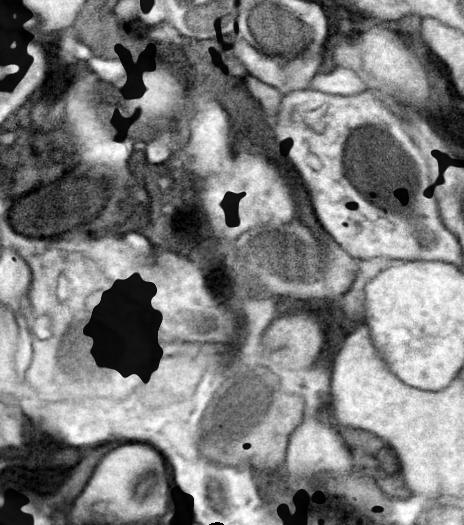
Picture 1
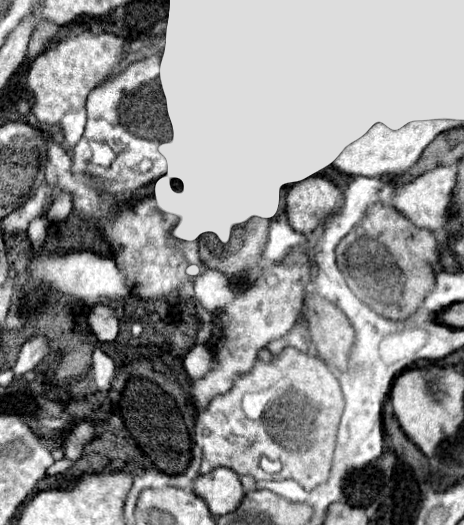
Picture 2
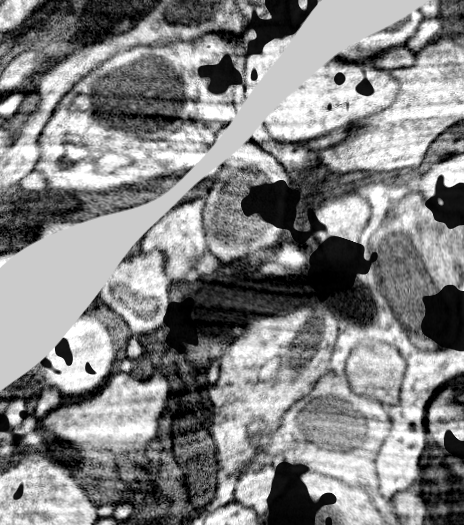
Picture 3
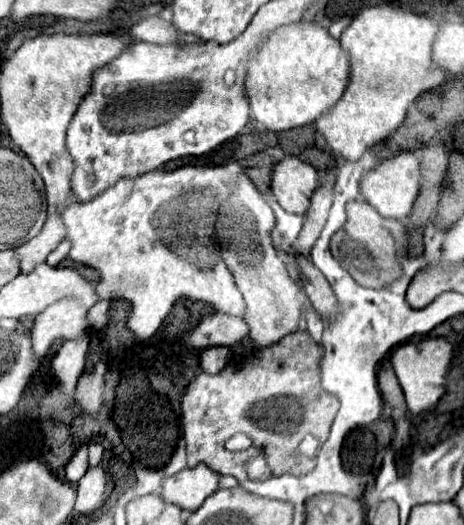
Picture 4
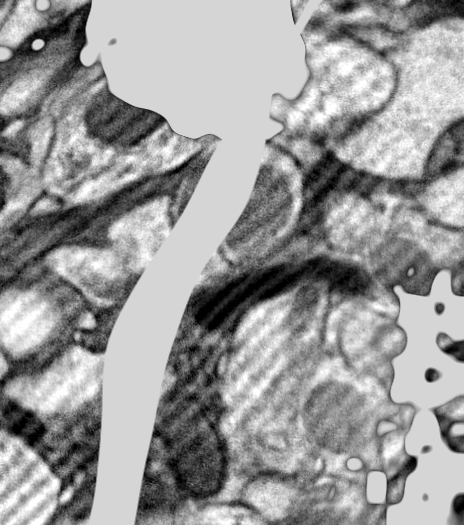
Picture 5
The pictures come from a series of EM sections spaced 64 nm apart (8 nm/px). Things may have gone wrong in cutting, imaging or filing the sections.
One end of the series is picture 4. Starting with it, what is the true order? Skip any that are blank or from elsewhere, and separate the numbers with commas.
4, 2, 1, 5, 3

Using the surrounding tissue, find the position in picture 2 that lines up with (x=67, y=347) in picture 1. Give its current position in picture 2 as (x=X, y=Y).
(x=291, y=444)

